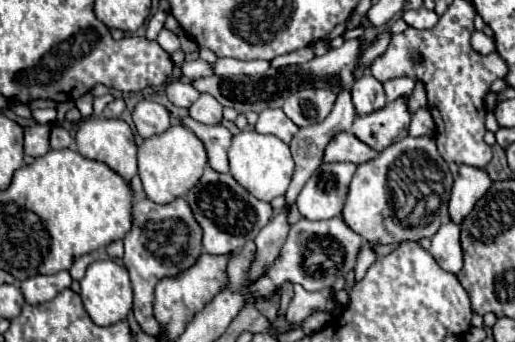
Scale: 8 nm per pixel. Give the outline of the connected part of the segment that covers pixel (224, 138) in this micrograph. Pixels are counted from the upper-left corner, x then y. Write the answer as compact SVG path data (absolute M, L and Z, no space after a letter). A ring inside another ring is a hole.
M187 119L187 127L201 139L201 143L207 149L207 159L209 167L219 171L219 173L229 173L229 163L227 163L227 149L231 145L231 133L223 125L201 125L193 119Z

